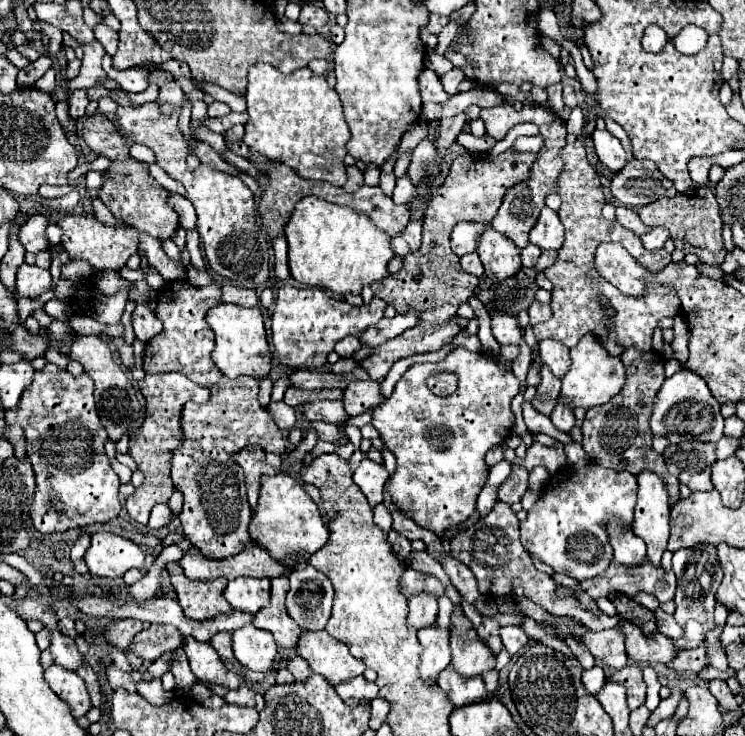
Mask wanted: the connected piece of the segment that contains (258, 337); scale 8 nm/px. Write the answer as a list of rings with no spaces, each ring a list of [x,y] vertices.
[[[219,304],[209,310],[207,322],[215,332],[215,348],[211,352],[213,364],[227,376],[251,376],[255,380],[263,380],[271,372],[271,350],[267,344],[263,316],[259,308],[239,308],[233,304]]]

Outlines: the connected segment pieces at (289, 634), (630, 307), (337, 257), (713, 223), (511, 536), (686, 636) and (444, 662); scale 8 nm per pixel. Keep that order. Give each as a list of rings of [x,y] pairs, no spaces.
[[[279,576],[271,580],[271,604],[265,610],[259,610],[253,618],[253,626],[269,630],[275,636],[279,648],[279,666],[277,670],[285,668],[287,662],[297,656],[297,638],[301,628],[291,620],[285,608],[285,594],[289,590],[287,576]]]
[[[581,140],[567,144],[561,150],[561,156],[565,158],[565,170],[561,172],[557,184],[563,204],[557,214],[565,226],[565,244],[557,252],[557,260],[549,268],[545,268],[545,276],[553,282],[553,300],[551,300],[553,318],[533,326],[535,338],[539,342],[545,338],[553,338],[573,348],[577,346],[581,336],[593,332],[613,356],[619,356],[629,346],[649,350],[657,322],[667,316],[677,316],[679,310],[677,292],[673,290],[673,286],[647,282],[647,292],[643,294],[643,298],[625,296],[623,292],[615,290],[615,286],[609,284],[595,270],[595,248],[601,242],[619,242],[651,274],[661,272],[671,262],[671,254],[663,248],[655,252],[645,250],[639,236],[623,228],[619,222],[609,222],[603,218],[601,208],[605,204],[605,198],[601,182],[593,166],[587,162],[585,146]]]
[[[317,196],[303,198],[293,216],[289,218],[285,226],[285,238],[289,242],[289,270],[291,276],[301,286],[317,286],[327,288],[335,294],[361,294],[363,286],[371,286],[377,280],[383,280],[387,272],[387,262],[395,256],[391,250],[391,236],[385,234],[381,228],[373,224],[373,220],[357,210],[351,210],[349,206],[337,206],[329,204],[327,200],[321,200]]]
[[[695,186],[693,190],[687,190],[683,194],[677,194],[673,198],[659,198],[651,202],[649,206],[639,208],[639,216],[647,226],[663,226],[671,232],[673,240],[683,240],[697,248],[707,248],[711,252],[723,250],[723,222],[719,216],[719,206],[715,200],[715,194],[707,186]]]
[[[501,500],[495,502],[493,510],[487,516],[479,518],[473,526],[469,526],[467,530],[463,530],[459,536],[455,536],[451,540],[451,554],[457,560],[461,560],[467,568],[471,568],[471,572],[477,578],[481,596],[485,596],[489,600],[493,600],[497,596],[507,596],[513,600],[529,598],[531,602],[539,604],[547,612],[551,612],[555,616],[573,618],[577,622],[581,622],[583,626],[589,626],[589,630],[593,630],[593,632],[615,628],[619,622],[619,616],[607,616],[599,608],[587,610],[585,606],[581,606],[581,602],[575,596],[557,598],[559,584],[555,584],[555,580],[549,574],[539,572],[533,566],[529,552],[519,542],[519,520],[517,520],[515,512],[511,510],[511,506]]]
[[[695,546],[689,550],[673,552],[673,572],[677,574],[677,592],[675,592],[675,620],[683,628],[683,636],[675,642],[677,650],[697,648],[703,644],[707,634],[717,628],[713,620],[715,612],[715,594],[723,578],[715,546]]]
[[[437,622],[417,630],[417,638],[423,646],[423,658],[419,672],[427,682],[435,682],[441,670],[445,670],[451,662],[451,648],[449,648],[449,628],[441,628]]]

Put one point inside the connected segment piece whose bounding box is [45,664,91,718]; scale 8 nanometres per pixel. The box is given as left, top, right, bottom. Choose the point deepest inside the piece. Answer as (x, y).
(67, 685)

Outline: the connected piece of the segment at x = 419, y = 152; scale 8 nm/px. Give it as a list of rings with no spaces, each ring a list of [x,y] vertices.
[[[423,140],[419,142],[419,146],[413,150],[413,158],[411,158],[411,166],[409,166],[409,178],[415,182],[421,182],[421,178],[435,178],[439,174],[435,166],[435,146],[431,140]]]

